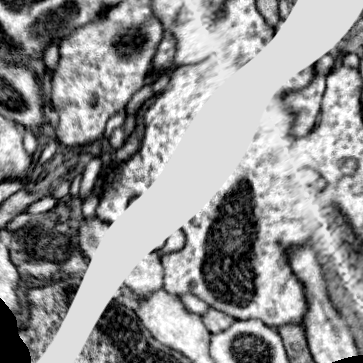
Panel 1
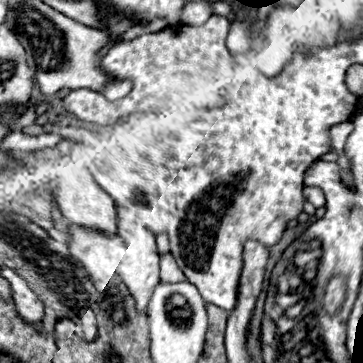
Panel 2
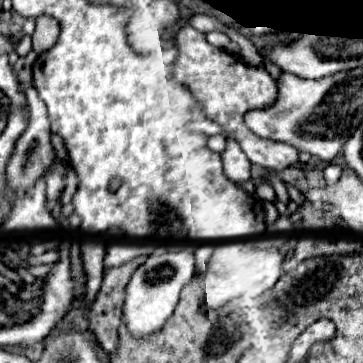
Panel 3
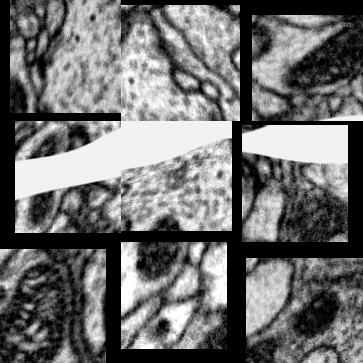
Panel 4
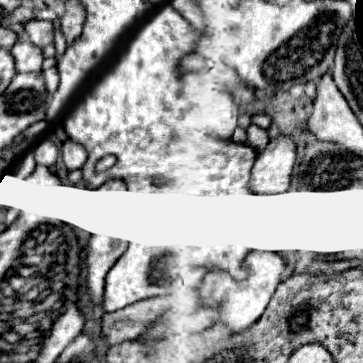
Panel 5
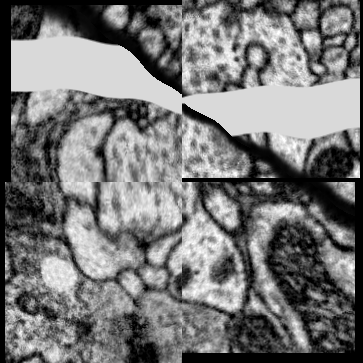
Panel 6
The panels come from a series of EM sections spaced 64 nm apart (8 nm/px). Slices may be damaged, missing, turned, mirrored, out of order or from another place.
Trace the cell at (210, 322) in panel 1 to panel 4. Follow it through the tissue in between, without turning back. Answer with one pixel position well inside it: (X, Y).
(187, 284)

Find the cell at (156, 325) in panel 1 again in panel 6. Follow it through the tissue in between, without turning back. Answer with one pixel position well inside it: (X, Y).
(99, 257)

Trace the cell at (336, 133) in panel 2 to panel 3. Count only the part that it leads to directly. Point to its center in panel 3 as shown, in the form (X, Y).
(33, 153)

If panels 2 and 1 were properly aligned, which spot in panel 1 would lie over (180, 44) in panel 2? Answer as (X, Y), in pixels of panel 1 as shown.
(106, 34)

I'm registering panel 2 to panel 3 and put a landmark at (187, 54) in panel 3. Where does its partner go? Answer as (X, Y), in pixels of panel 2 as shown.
(214, 44)

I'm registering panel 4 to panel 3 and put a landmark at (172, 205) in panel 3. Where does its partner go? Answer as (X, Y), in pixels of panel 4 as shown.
(170, 207)

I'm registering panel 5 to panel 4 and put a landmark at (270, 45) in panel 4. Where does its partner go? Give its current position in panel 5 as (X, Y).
(256, 29)

